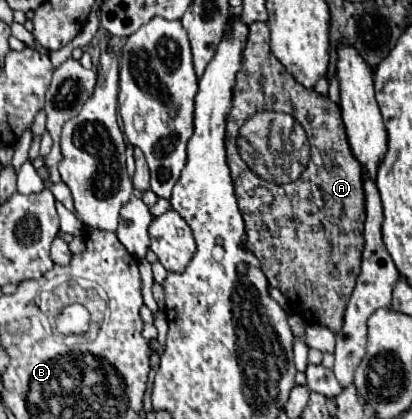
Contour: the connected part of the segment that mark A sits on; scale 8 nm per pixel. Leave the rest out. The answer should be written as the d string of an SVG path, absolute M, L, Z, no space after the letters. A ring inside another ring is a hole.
M266 23L250 25L242 69L236 75L234 105L226 125L226 157L238 209L246 223L246 249L258 257L268 283L288 297L294 313L306 323L318 323L338 333L342 329L346 301L360 273L364 249L366 207L362 169L350 151L340 107L294 81L270 51L270 29ZM264 109L294 113L294 119L308 133L312 147L310 163L296 183L266 183L238 155L236 137L240 127L248 117Z

